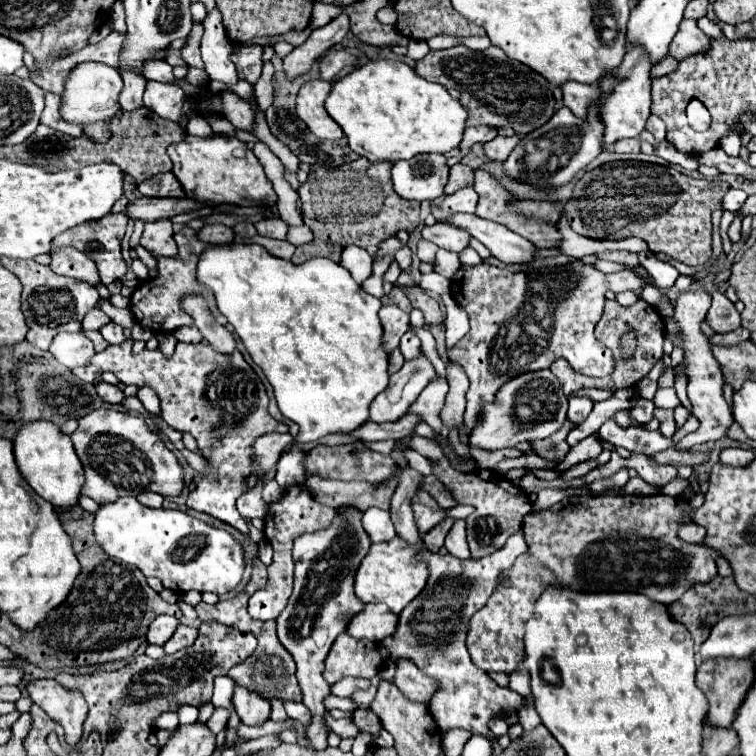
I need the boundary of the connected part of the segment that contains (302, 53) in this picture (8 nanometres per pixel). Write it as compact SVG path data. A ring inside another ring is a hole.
M341 13L339 17L335 17L331 23L327 23L325 27L315 29L309 39L295 47L285 59L283 59L283 71L287 75L289 81L305 75L313 63L325 55L327 49L331 49L333 45L341 43L341 39L349 33L349 17L345 13Z

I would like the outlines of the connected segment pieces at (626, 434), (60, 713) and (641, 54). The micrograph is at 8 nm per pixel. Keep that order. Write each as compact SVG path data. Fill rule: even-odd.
M609 419L601 427L601 439L607 441L611 437L611 443L617 447L625 447L631 453L643 453L643 455L655 455L667 447L675 447L671 439L665 439L659 431L641 431L639 427L621 429L615 419Z
M37 679L27 685L35 705L65 729L65 741L75 747L83 733L87 705L79 691L63 689L55 679Z
M629 49L625 53L625 61L615 69L617 87L613 87L613 93L601 101L599 117L603 123L603 149L613 145L619 139L625 137L639 137L639 133L645 129L647 117L651 115L651 67L649 59L645 57L645 49Z

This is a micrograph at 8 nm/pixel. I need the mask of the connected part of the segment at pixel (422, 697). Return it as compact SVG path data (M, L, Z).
M405 659L397 661L393 683L407 699L419 703L429 703L429 697L433 697L433 689L437 689L437 681L433 681L433 677L425 677L425 673L421 673L417 665L413 665L413 661Z

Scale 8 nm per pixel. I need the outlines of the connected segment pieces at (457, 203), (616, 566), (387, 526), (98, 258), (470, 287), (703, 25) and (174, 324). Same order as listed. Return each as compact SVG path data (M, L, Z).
M465 187L453 195L447 195L439 205L431 203L431 213L435 221L445 221L455 213L475 213L477 205L477 193L473 187Z
M585 495L569 501L569 507L563 509L545 509L535 515L527 515L523 523L525 539L529 551L517 557L517 561L505 569L499 577L499 585L495 589L495 603L487 603L483 609L475 613L469 621L469 655L473 663L485 671L501 671L511 675L517 665L525 659L523 645L523 625L533 611L537 597L549 587L571 587L581 593L605 593L605 591L625 591L625 593L643 593L651 597L651 601L669 605L677 601L691 585L707 583L717 575L715 559L721 557L717 551L707 545L691 545L677 539L677 529L683 523L691 523L691 505L685 499L669 497L669 495Z
M367 509L363 513L363 527L369 533L373 543L387 541L387 539L393 539L397 535L393 529L393 523L389 519L389 513L381 511L381 509Z
M109 213L109 215L105 215L99 221L83 223L79 227L73 227L73 229L65 231L63 235L55 237L55 241L51 243L51 251L49 253L55 253L57 249L63 249L63 247L73 247L77 251L83 251L87 257L91 257L95 261L103 285L109 285L113 281L119 281L127 273L127 263L121 257L121 239L125 235L127 221L129 219L125 217L125 213Z
M485 261L475 267L459 267L451 279L451 293L467 311L471 329L447 351L447 355L465 369L469 379L469 391L465 395L467 435L473 431L473 425L481 421L481 405L493 401L497 389L521 373L547 369L555 359L563 357L581 375L611 375L615 357L611 349L593 335L593 329L603 315L603 297L607 291L633 291L641 299L641 289L645 285L647 281L631 271L605 274L581 261L553 267L553 271L527 269L519 273L493 267Z
M701 17L701 19L697 21L697 25L699 25L699 29L701 29L707 37L723 37L721 29L717 29L717 25L715 25L713 21L709 21L707 17Z
M185 225L179 233L175 233L175 241L177 241L177 247L179 247L179 251L177 251L175 257L161 257L161 255L155 255L155 259L157 259L157 269L159 269L159 277L157 277L157 279L141 281L141 283L137 285L137 289L133 291L133 295L131 295L131 307L129 307L129 309L131 309L133 317L135 317L135 321L137 321L137 323L143 323L143 325L147 323L155 333L171 333L171 331L175 331L177 327L191 325L193 319L191 319L187 313L183 313L183 311L179 309L179 299L181 299L185 293L199 293L199 291L203 291L205 297L207 297L207 303L209 303L209 309L211 309L213 317L215 317L221 325L225 325L227 319L219 313L219 309L217 309L217 305L215 305L215 297L213 297L209 291L205 291L205 287L201 287L201 283L197 281L197 275L195 275L199 255L201 255L207 247L211 247L211 245L209 245L209 243L203 243L203 241L197 237L197 231L191 229L189 225Z

